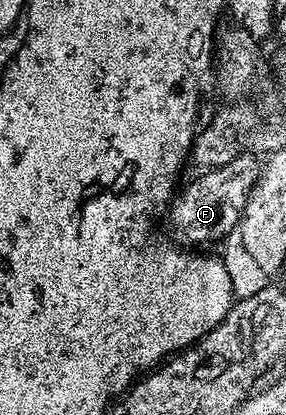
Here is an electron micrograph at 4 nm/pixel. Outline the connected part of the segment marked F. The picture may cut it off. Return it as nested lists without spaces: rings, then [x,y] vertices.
[[[243,154],[232,159],[227,165],[198,174],[168,205],[170,228],[178,239],[175,241],[182,246],[202,246],[198,244],[210,244],[213,240],[224,239],[230,231],[233,233],[241,222],[246,200],[258,180],[259,173],[260,160]]]

